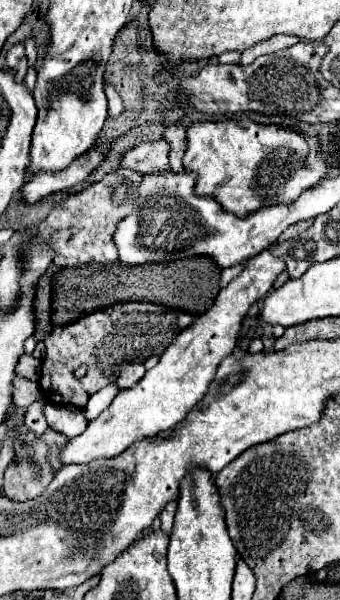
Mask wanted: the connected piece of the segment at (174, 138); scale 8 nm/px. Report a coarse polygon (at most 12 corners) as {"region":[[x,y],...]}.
{"region":[[176,122],[165,128],[170,142],[170,170],[182,170],[186,129]]}

